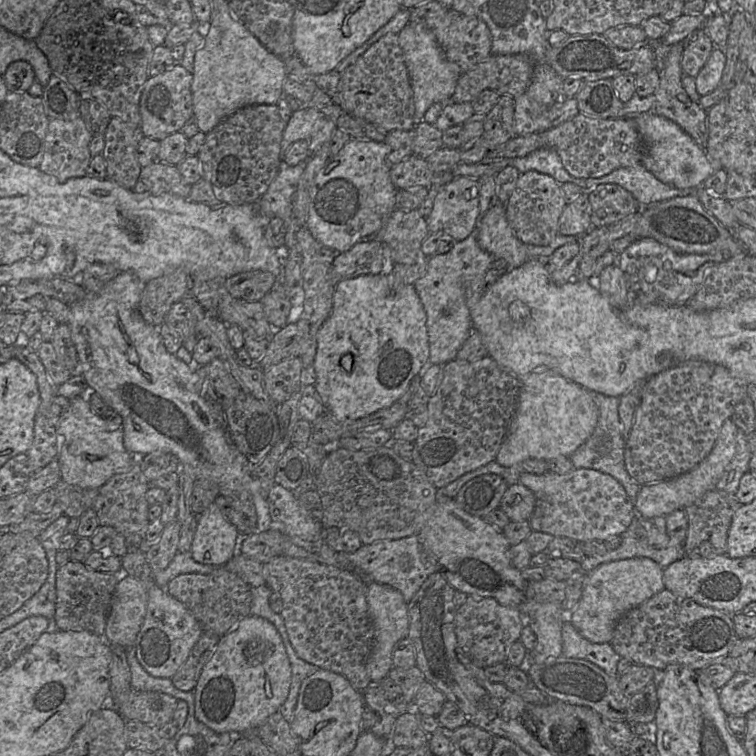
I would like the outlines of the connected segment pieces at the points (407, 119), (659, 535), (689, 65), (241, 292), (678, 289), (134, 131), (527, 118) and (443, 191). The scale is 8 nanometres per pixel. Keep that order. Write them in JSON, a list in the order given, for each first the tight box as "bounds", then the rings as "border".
[{"bounds":[339,33,419,133],"border":[[[396,33],[381,37],[344,70],[339,92],[350,113],[386,133],[393,130],[414,130],[419,122],[415,116],[413,90]]]},{"bounds":[580,515,685,573],"border":[[[636,515],[628,529],[621,536],[622,542],[615,550],[607,551],[602,555],[585,556],[581,562],[580,570],[588,573],[606,562],[639,557],[650,558],[664,569],[685,556],[684,543],[676,542],[668,535],[666,517],[664,516],[646,519]]]},{"bounds":[681,27,715,77],"border":[[[705,27],[694,32],[685,42],[681,58],[682,73],[697,77],[707,63],[715,46]]]},{"bounds":[224,270,276,301],"border":[[[253,270],[238,273],[224,281],[232,297],[246,301],[261,301],[272,289],[276,277],[267,271]]]},{"bounds":[618,238,726,305],"border":[[[640,238],[627,247],[618,259],[628,285],[642,305],[687,305],[702,287],[713,268],[726,261],[720,252],[712,254],[679,254],[653,238]]]},{"bounds":[103,116,143,189],"border":[[[111,116],[103,136],[106,178],[125,189],[132,189],[141,171],[136,159],[136,148],[143,136],[140,127]]]},{"bounds":[514,93,579,136],"border":[[[526,93],[515,98],[514,131],[516,136],[540,133],[554,128],[579,114],[575,97],[544,106]]]},{"bounds":[426,176,480,241],"border":[[[459,176],[435,190],[433,208],[426,217],[429,233],[443,233],[454,241],[467,238],[480,220],[479,191],[478,179],[465,176]]]}]

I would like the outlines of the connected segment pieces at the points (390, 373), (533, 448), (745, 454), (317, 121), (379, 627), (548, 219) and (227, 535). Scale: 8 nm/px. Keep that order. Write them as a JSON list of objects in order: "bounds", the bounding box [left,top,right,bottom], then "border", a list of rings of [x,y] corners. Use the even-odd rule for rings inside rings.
[{"bounds":[313,273,429,422],"border":[[[392,273],[365,274],[338,281],[334,287],[332,311],[317,332],[313,362],[314,386],[325,409],[338,421],[345,422],[366,417],[397,402],[429,358],[426,320],[414,284],[405,285],[395,280]],[[348,353],[353,357],[350,371],[340,365],[341,357]]]},{"bounds":[495,370,599,467],"border":[[[551,370],[535,371],[520,380],[517,406],[495,460],[501,466],[511,467],[530,458],[549,461],[558,456],[570,457],[588,440],[598,422],[599,410],[591,391]]]},{"bounds":[716,429,752,494],"border":[[[738,429],[736,438],[736,452],[719,479],[716,489],[735,494],[742,476],[749,471],[749,462],[752,456],[747,436]]]},{"bounds":[281,106,327,164],"border":[[[303,106],[292,113],[286,123],[281,141],[282,164],[283,156],[290,145],[297,140],[309,140],[321,128],[323,118],[327,117],[312,106]]]},{"bounds":[367,582,408,683],"border":[[[377,582],[368,584],[367,604],[374,628],[374,643],[367,663],[367,671],[372,683],[380,683],[388,677],[389,671],[394,667],[392,656],[395,644],[408,637],[408,604],[401,592]]]},{"bounds":[505,171,567,246],"border":[[[537,171],[520,174],[505,204],[506,217],[517,238],[524,244],[547,246],[558,235],[559,219],[567,203],[561,185],[551,176]]]},{"bounds":[191,502,241,566],"border":[[[212,502],[199,516],[191,552],[195,561],[224,566],[239,552],[241,534]]]}]

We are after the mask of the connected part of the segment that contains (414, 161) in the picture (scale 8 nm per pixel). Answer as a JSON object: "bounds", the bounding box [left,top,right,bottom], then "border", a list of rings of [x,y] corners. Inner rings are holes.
{"bounds":[390,154,434,190],"border":[[[413,154],[390,168],[391,181],[398,190],[421,186],[430,189],[434,175],[427,160]]]}

